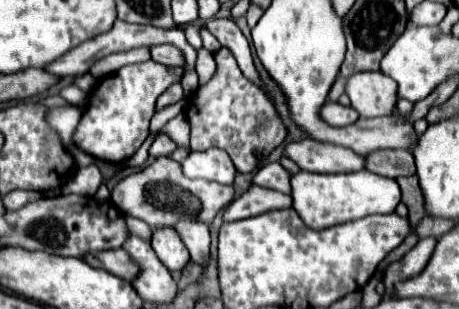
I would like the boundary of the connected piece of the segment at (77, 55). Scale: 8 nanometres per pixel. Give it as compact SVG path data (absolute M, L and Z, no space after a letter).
M116 19L116 23L112 25L110 31L90 39L90 41L84 41L82 45L74 47L72 51L68 51L66 55L62 55L60 59L56 59L54 63L46 65L44 69L54 73L54 75L60 75L60 77L72 77L72 75L82 75L82 73L88 73L88 69L102 57L106 55L112 55L112 53L118 53L118 51L128 51L128 49L134 49L134 47L150 47L150 45L160 45L160 43L170 43L170 45L176 45L178 49L182 49L184 57L186 57L186 69L184 69L184 77L181 79L181 85L184 90L185 97L190 97L194 91L198 88L198 75L194 73L194 65L196 65L196 49L186 41L184 37L184 31L178 27L178 29L160 29L160 27L148 27L148 25L136 25L136 23L128 23L128 21L122 21L122 19Z

